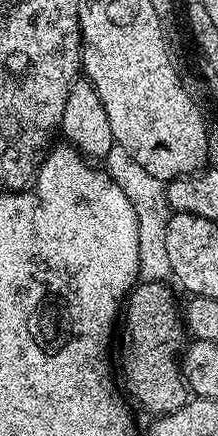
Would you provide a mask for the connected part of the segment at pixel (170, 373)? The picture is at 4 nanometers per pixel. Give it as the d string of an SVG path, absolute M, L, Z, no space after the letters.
M152 280L138 283L126 297L121 318L122 323L125 322L125 337L121 340L125 347L121 352L121 368L119 364L120 375L121 372L125 375L123 388L127 396L129 391L128 399L134 405L137 403L143 411L150 412L153 418L179 410L191 396L179 359L187 340L186 326L179 315L179 304L177 308L177 300L168 286L168 283Z

